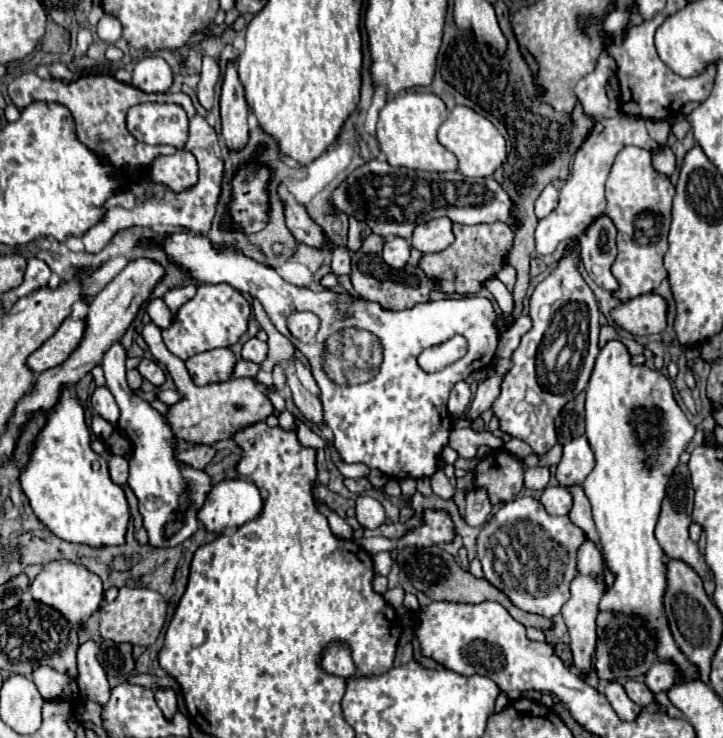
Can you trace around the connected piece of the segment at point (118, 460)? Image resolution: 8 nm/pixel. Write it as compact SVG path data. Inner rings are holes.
M111 456L107 465L109 465L109 475L111 475L113 483L125 485L127 477L129 477L128 460L121 456Z

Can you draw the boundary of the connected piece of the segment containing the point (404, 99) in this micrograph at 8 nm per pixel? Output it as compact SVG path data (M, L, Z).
M403 91L389 99L381 109L377 121L377 141L387 157L387 163L435 173L457 171L459 169L457 157L437 141L437 129L445 119L447 119L445 103L433 93Z

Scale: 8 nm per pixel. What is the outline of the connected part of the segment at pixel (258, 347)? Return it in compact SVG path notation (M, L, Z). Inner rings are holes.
M257 337L249 339L245 345L243 345L243 351L241 351L243 359L247 361L253 361L253 363L261 363L267 355L267 343L265 341L259 341Z

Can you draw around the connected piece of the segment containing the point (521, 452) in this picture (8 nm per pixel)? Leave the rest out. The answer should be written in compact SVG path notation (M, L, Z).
M511 439L511 441L507 441L507 443L503 445L503 449L505 449L507 453L515 455L517 459L525 459L527 455L531 455L531 447L529 447L525 441L521 441L521 439Z

